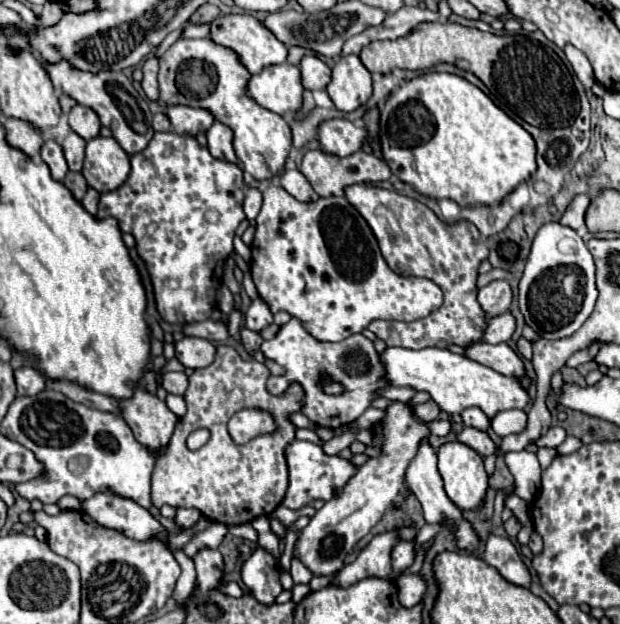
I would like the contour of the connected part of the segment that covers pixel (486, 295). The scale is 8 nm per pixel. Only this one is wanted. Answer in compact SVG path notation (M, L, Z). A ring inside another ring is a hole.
M494 280L478 292L478 302L486 312L486 318L494 318L510 308L512 288L506 280Z

